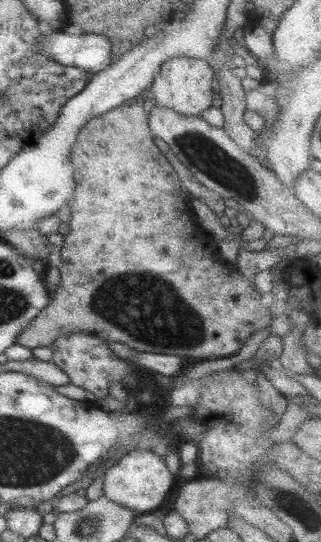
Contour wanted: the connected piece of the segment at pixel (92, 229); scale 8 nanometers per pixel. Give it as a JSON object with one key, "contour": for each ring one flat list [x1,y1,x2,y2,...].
{"contour":[[135,97,136,102,132,105,117,105,111,111,105,111,86,122,77,130,77,137,71,150,69,159,73,165,73,179,75,188,69,198,69,232,63,236,64,240,60,247,60,273,59,285,52,289,49,303,39,311,28,327,21,331,16,338,16,343,33,350,37,347,48,347,61,335,68,333,88,333,107,341,124,343,137,352,161,353,164,355,185,356,188,359,215,359,231,356,239,351,245,341,254,333,272,323,270,311,267,309,265,298,257,292,254,284,247,278,238,275,235,269,227,267,225,263,218,261,215,257,215,246,217,240,208,237,206,232,196,221,196,216,188,205,188,195,182,189,175,170,169,165,165,156,157,149,155,139,148,128,148,119,143,111,143,99]]}

